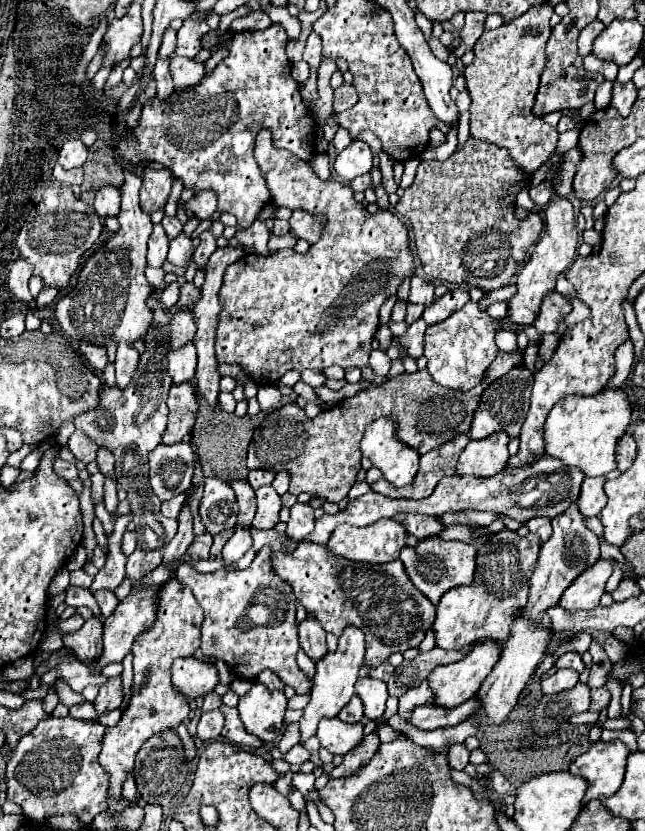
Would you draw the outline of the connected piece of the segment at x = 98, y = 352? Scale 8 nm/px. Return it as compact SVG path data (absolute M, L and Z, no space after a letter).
M82 344L80 354L86 358L86 362L96 373L102 373L108 363L107 350L104 346Z

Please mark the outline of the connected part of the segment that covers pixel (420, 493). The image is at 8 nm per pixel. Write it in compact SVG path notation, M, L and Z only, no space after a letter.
M460 434L452 438L452 442L446 442L444 446L438 446L436 450L430 450L428 454L420 456L420 470L412 484L404 488L394 488L388 480L380 478L372 484L374 492L380 492L388 498L412 498L412 500L424 500L432 494L434 486L444 476L456 474L456 462L464 446L470 442L468 434Z

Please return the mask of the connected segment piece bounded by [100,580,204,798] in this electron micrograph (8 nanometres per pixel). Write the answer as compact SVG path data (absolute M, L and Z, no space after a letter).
M168 580L158 588L156 598L156 618L154 624L144 630L132 646L134 654L134 684L132 698L122 712L122 718L116 726L106 728L100 750L100 764L110 774L108 796L122 798L122 786L128 774L134 770L134 758L142 748L144 740L154 734L168 732L176 728L190 712L188 700L182 694L176 694L170 682L170 666L176 658L192 656L200 646L200 624L204 620L202 608L196 602L190 588L182 586L178 580Z

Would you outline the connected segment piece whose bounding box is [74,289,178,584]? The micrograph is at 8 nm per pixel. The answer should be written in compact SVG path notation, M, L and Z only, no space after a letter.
M155 289L148 300L148 306L154 310L156 328L150 330L144 338L148 350L140 356L140 366L134 374L134 380L124 390L102 388L100 404L92 412L86 412L74 418L76 430L84 432L98 446L104 446L114 454L116 480L128 492L126 500L130 502L132 520L136 524L136 536L138 536L136 550L128 556L128 564L126 564L126 576L132 580L132 584L136 584L144 574L160 566L164 546L174 538L176 528L178 528L176 518L166 518L164 514L160 514L162 502L160 498L156 498L156 494L152 494L152 488L148 486L148 458L150 458L150 452L162 442L162 434L166 430L166 416L168 416L166 398L172 386L172 380L166 374L168 316L164 314L164 306L160 301L162 291Z

